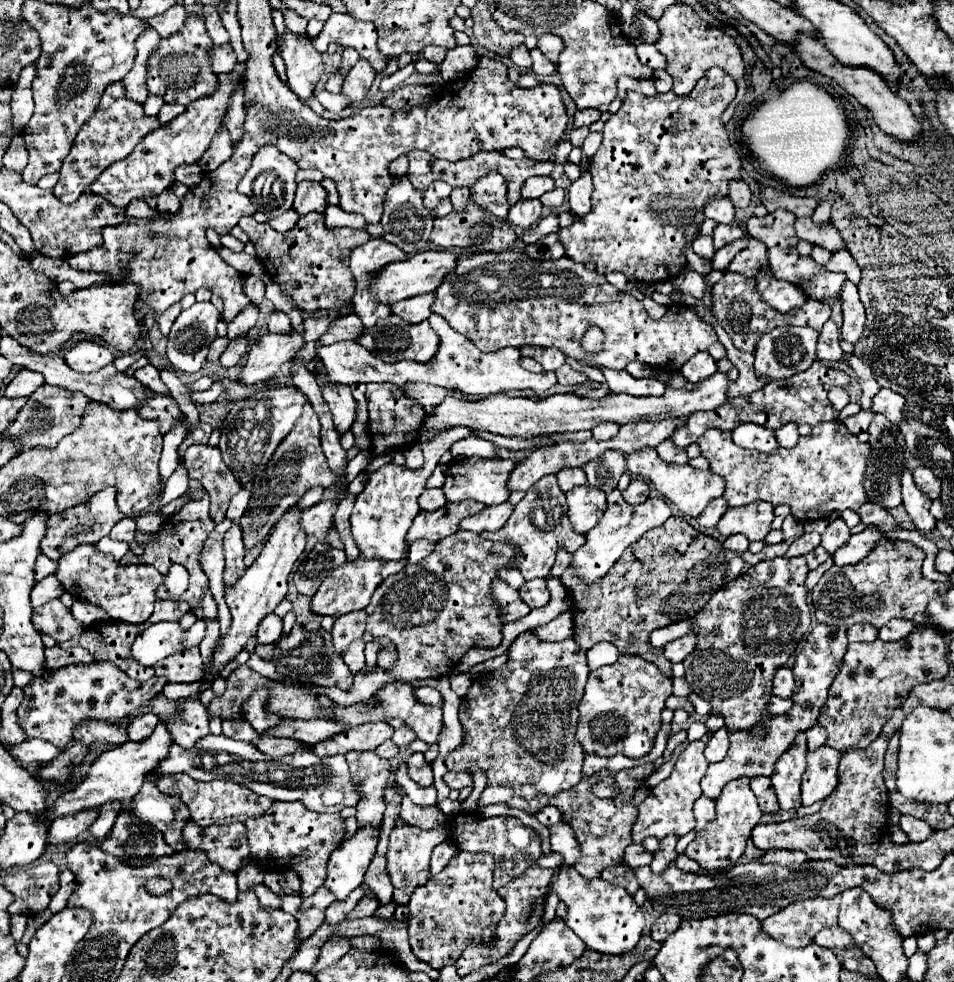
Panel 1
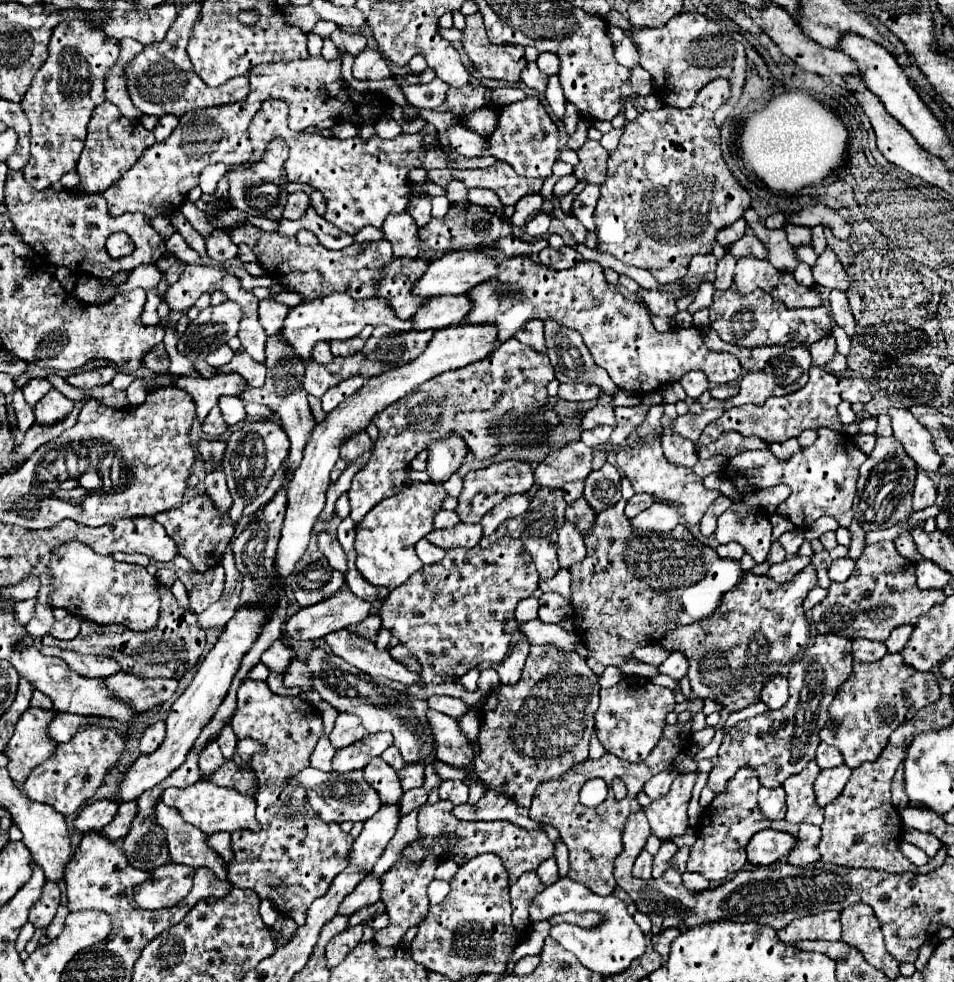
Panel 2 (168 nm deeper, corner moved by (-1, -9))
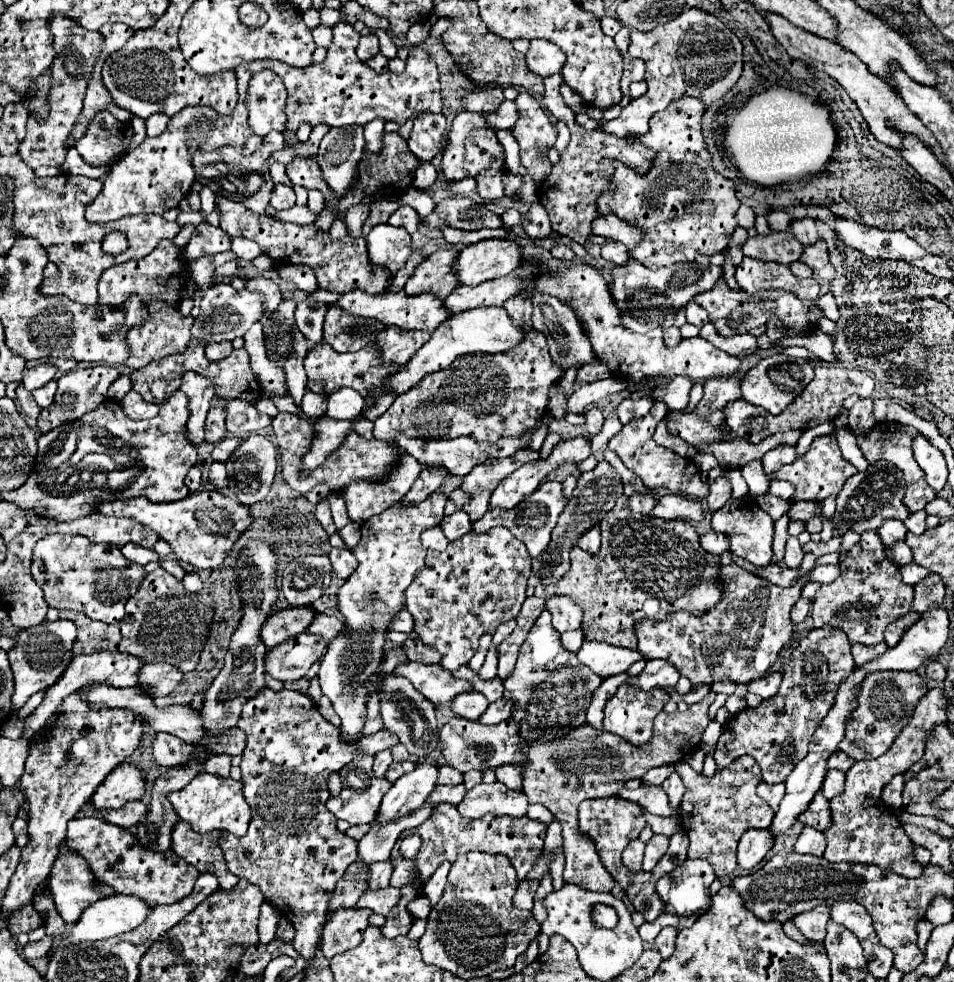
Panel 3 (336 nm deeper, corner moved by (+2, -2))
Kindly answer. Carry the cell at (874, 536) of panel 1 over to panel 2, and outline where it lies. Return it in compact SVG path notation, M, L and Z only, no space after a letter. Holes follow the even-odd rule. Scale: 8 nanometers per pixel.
M842 557L842 559L834 559L832 561L832 565L828 567L828 577L832 579L832 581L846 581L848 577L850 577L850 573L854 571L854 561L850 561L850 559L846 559L846 557Z

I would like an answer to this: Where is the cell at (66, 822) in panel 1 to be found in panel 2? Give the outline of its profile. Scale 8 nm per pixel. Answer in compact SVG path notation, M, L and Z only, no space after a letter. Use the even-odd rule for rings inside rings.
M100 799L90 805L86 805L80 815L76 817L74 825L78 831L100 831L106 827L118 813L118 805L112 799Z

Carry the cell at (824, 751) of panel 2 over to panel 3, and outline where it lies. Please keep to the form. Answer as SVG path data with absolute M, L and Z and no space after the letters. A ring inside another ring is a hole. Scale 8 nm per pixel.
M837 750L835 754L831 754L831 758L827 760L827 768L837 768L841 772L847 772L853 766L853 758L849 758L847 754L843 754L841 750Z

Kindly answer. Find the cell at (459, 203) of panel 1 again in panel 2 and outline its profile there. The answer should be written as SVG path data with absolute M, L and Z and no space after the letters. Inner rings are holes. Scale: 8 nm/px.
M450 181L450 185L446 187L448 191L448 199L454 203L454 201L464 201L466 199L466 187L462 185L462 181Z

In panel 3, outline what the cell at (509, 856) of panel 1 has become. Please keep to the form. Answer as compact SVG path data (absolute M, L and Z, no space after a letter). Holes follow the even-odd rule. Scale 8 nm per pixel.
M441 802L441 804L435 804L435 810L431 812L431 816L423 822L423 826L417 826L417 828L411 828L411 830L405 830L401 836L399 836L399 842L395 842L395 850L391 852L391 858L389 862L393 864L393 874L391 874L391 886L399 888L407 882L413 880L413 876L417 876L421 882L425 882L433 872L435 868L449 860L449 862L455 862L461 854L467 854L467 852L473 852L473 850L479 850L479 852L489 852L489 854L505 854L515 872L517 872L517 878L519 880L525 880L527 874L533 870L535 862L541 858L541 850L543 850L543 836L547 832L547 826L543 822L537 822L537 820L531 820L527 816L523 818L507 818L507 816L493 816L493 814L485 814L483 818L479 820L469 820L469 818L463 818L461 814L457 814L457 808L451 806L449 802ZM407 834L419 834L421 840L423 840L423 846L417 854L417 858L411 862L411 860L401 860L401 854L399 854L399 842L407 836Z

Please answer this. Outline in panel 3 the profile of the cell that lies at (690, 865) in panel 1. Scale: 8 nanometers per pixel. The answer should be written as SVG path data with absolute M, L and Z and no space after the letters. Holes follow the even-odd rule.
M685 860L671 874L657 882L657 894L665 902L665 912L679 916L701 914L711 906L709 886L715 872L707 860Z

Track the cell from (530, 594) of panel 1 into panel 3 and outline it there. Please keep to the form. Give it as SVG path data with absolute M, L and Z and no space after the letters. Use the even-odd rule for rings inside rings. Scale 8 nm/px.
M551 596L545 600L545 608L553 616L555 630L565 632L565 630L575 630L581 626L583 612L579 610L579 606L575 606L575 602L571 602L571 598Z

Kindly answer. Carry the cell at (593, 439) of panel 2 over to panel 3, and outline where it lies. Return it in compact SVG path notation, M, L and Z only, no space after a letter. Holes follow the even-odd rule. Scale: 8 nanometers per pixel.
M593 408L593 410L589 410L587 414L585 414L585 418L587 418L587 422L585 422L585 426L587 426L587 432L589 434L599 434L601 432L601 426L603 426L603 410L599 410L599 408Z

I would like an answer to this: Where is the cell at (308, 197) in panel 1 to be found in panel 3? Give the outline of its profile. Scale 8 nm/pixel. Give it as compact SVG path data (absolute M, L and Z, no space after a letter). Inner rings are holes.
M277 184L275 190L273 190L273 196L271 196L271 206L275 210L293 208L295 206L295 192L293 192L293 188L285 186L285 184Z

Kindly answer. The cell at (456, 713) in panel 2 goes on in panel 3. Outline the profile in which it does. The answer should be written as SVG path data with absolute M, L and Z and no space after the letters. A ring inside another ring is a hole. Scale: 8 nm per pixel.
M467 692L467 694L459 694L451 700L451 710L457 714L457 716L463 716L463 718L469 718L469 720L477 720L485 708L489 706L487 698L479 692Z

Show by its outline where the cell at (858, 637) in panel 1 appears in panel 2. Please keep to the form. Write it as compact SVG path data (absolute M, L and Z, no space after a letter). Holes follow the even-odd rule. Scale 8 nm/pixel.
M854 639L854 647L852 647L852 655L856 663L872 663L872 661L880 661L886 655L886 645L878 645L876 641L862 641L862 639Z

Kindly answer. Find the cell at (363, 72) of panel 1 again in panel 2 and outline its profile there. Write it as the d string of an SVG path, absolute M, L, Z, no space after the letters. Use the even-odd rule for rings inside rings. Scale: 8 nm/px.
M364 49L354 59L352 75L358 81L378 81L378 79L390 77L392 71L390 71L388 61L382 57L380 51L376 51L376 49Z

